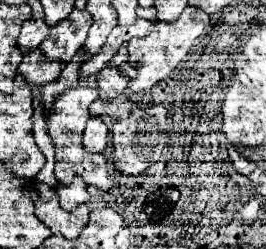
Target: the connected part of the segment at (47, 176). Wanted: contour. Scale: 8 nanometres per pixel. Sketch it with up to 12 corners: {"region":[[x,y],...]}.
{"region":[[45,163],[35,179],[55,187],[53,163]]}

